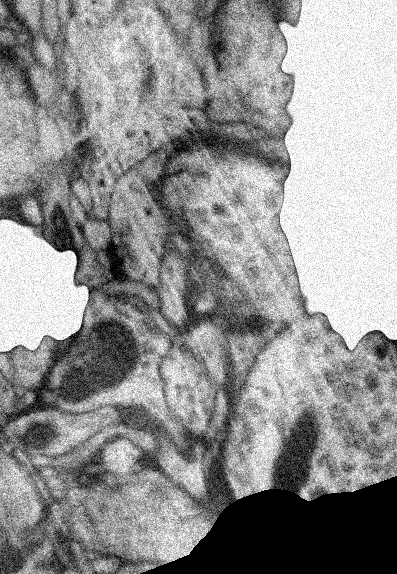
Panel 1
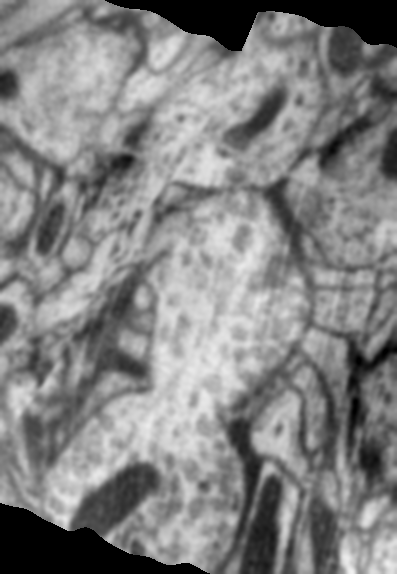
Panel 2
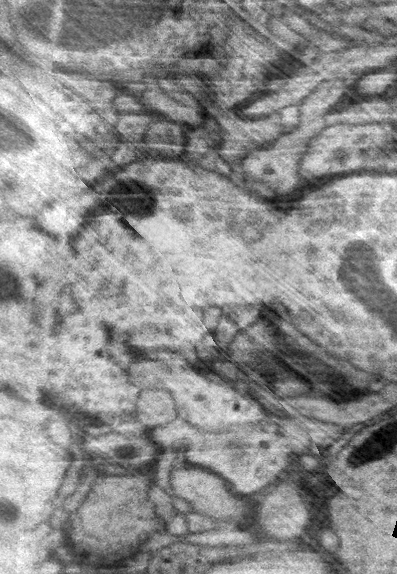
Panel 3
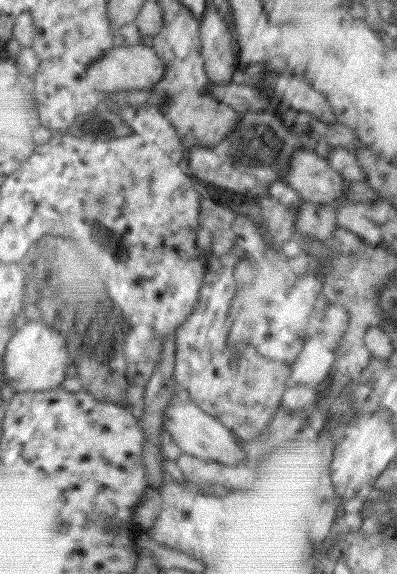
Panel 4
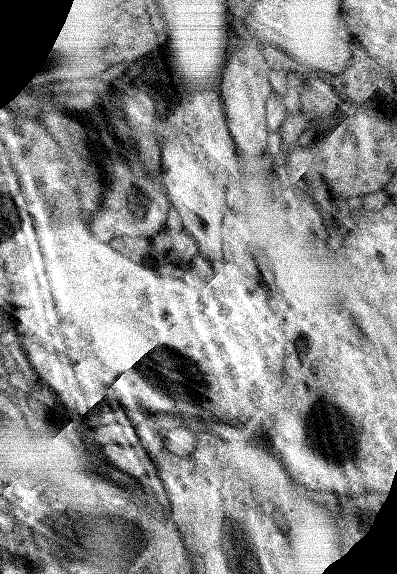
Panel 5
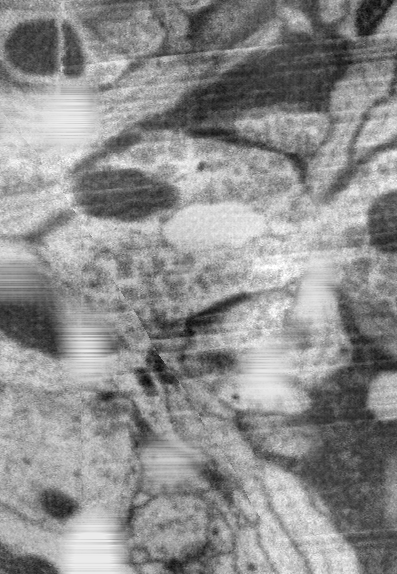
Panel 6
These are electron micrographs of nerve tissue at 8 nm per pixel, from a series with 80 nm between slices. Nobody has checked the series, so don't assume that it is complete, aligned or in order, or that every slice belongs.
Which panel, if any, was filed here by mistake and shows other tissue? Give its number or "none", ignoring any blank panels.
4

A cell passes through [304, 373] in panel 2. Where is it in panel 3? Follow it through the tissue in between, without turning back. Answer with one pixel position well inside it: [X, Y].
[240, 136]

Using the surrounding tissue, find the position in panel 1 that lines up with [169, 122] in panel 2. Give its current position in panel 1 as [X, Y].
[89, 89]

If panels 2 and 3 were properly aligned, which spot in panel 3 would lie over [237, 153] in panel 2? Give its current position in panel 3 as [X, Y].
[53, 302]

